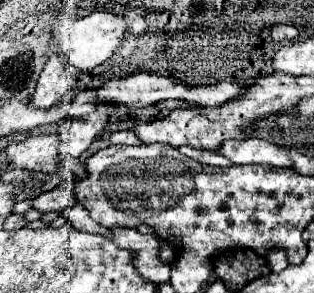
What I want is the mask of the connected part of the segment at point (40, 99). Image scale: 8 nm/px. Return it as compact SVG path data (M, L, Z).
M53 55L53 57L49 57L45 69L39 75L37 89L35 89L35 95L31 101L35 107L43 107L43 109L53 107L61 101L63 95L67 95L71 85L73 85L73 81L71 81L67 65L57 55Z

